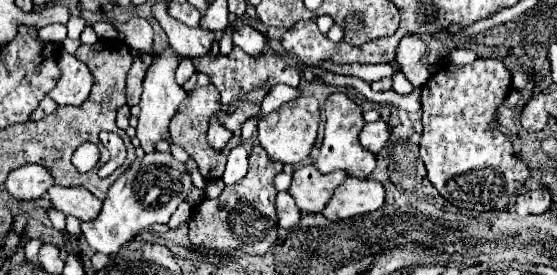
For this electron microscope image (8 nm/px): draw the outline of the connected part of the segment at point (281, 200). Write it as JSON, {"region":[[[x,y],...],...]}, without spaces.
{"region":[[[278,192],[276,196],[276,218],[278,218],[278,226],[282,228],[292,228],[300,220],[300,210],[296,208],[288,192]]]}

